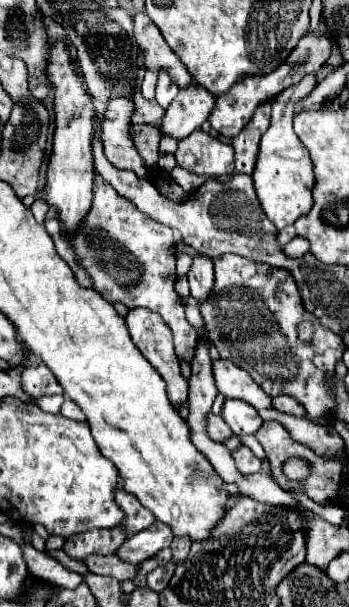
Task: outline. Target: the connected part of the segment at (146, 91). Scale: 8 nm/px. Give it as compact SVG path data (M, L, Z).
M146 70L144 82L142 82L142 96L144 96L144 98L154 98L154 90L156 90L156 80L158 80L158 72Z

